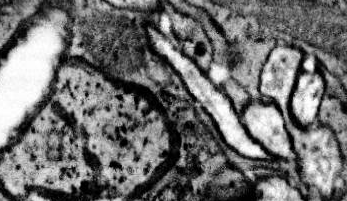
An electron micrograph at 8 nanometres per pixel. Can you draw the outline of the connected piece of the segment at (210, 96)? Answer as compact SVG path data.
M147 27L147 33L149 33L151 49L153 49L157 55L161 55L161 57L183 77L187 91L189 91L189 93L195 97L195 101L213 117L213 121L215 121L219 133L223 135L225 143L227 143L231 149L235 149L237 153L241 153L243 157L249 157L249 159L275 159L275 157L271 157L255 139L251 139L251 135L247 133L247 129L245 129L245 125L241 123L239 115L235 113L235 109L233 109L229 97L227 97L223 91L219 91L219 89L209 81L209 77L207 77L179 47L175 47L165 35L161 35L161 33L159 33L157 29L153 29L153 27Z

